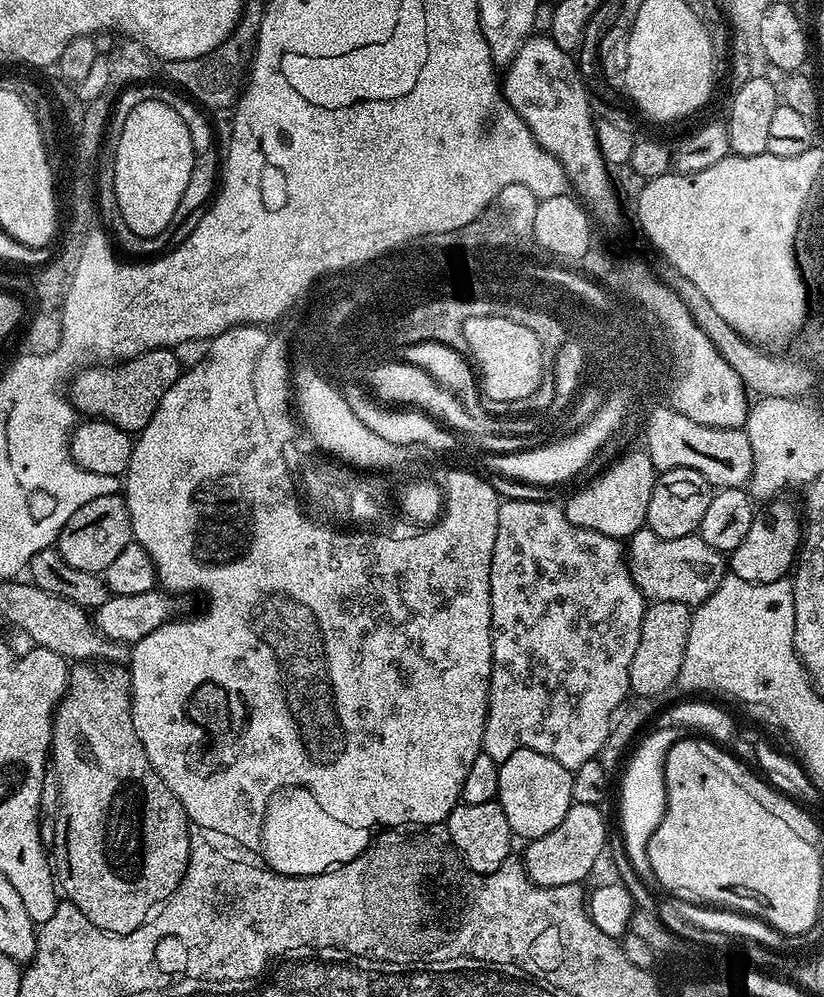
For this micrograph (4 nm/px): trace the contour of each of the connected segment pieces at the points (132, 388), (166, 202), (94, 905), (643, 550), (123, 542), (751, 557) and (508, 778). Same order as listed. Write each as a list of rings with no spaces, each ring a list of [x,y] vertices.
[[[155,348],[115,366],[81,368],[71,377],[66,395],[77,413],[108,420],[123,432],[138,434],[154,418],[154,410],[158,410],[158,402],[162,402],[166,390],[178,382],[182,365],[176,354],[170,348]]]
[[[143,100],[126,114],[124,125],[116,147],[116,188],[120,188],[120,204],[124,204],[124,216],[128,216],[128,224],[136,228],[136,232],[156,232],[156,228],[164,228],[164,220],[172,216],[172,208],[176,208],[176,200],[180,200],[180,192],[184,192],[184,184],[192,181],[192,172],[196,169],[198,157],[190,142],[190,130],[186,130],[186,122],[182,122],[178,110],[171,109],[166,102]]]
[[[80,662],[69,671],[68,691],[60,705],[56,708],[56,714],[52,722],[52,747],[50,760],[54,765],[54,773],[60,780],[60,816],[57,818],[57,832],[54,841],[54,875],[58,881],[58,888],[66,895],[67,903],[72,904],[94,926],[98,926],[103,932],[113,932],[121,936],[138,930],[138,926],[145,924],[148,919],[170,899],[174,890],[182,882],[188,865],[188,826],[189,818],[184,812],[182,802],[162,782],[162,778],[152,769],[152,764],[146,758],[146,750],[134,730],[132,721],[132,683],[128,677],[127,667],[116,662]]]
[[[639,528],[626,540],[628,569],[634,578],[634,586],[648,602],[682,602],[695,606],[706,602],[726,575],[725,553],[706,546],[699,534],[686,538],[658,538],[654,530]]]
[[[117,491],[102,498],[94,498],[86,502],[86,506],[78,506],[78,510],[70,514],[66,526],[62,526],[54,547],[67,564],[74,566],[74,570],[103,574],[110,562],[114,562],[114,558],[118,558],[118,554],[126,550],[126,546],[131,543],[133,539],[130,510],[123,495]]]
[[[776,498],[771,502],[765,503],[761,508],[764,509],[761,512],[759,509],[753,515],[746,538],[742,538],[740,545],[730,553],[731,575],[742,578],[746,582],[754,582],[755,584],[778,582],[785,579],[793,571],[802,543],[802,516],[801,513],[796,513],[794,505],[787,504],[784,498]]]
[[[519,748],[510,754],[510,758],[499,761],[498,803],[510,822],[513,837],[527,842],[550,834],[570,810],[572,802],[572,772],[566,766],[554,762],[538,750]]]

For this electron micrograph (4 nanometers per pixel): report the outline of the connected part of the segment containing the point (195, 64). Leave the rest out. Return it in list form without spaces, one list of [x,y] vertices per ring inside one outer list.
[[[246,9],[239,13],[235,30],[209,54],[200,55],[192,60],[167,61],[166,74],[173,85],[180,87],[191,99],[210,110],[232,108],[243,89],[250,63],[254,55],[251,35],[247,34],[253,11]]]

